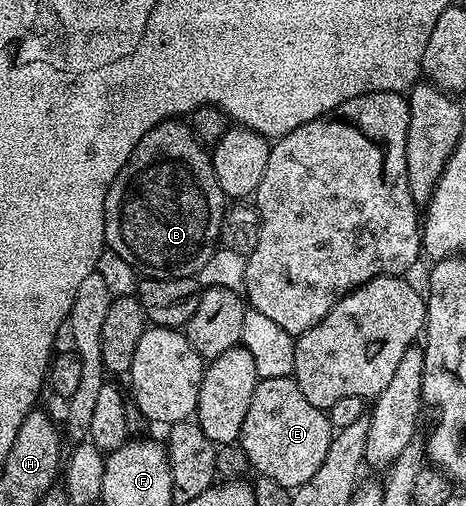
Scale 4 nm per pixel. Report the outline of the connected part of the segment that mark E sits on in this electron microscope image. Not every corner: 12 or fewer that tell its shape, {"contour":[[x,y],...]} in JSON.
{"contour":[[292,377],[259,379],[238,443],[296,489],[335,428]]}

